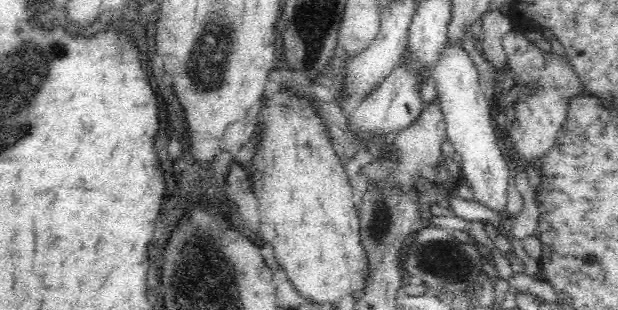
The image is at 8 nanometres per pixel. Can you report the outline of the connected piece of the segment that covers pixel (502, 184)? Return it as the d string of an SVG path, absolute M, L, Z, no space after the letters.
M444 45L441 54L438 56L436 65L432 72L434 81L436 82L437 98L440 102L440 107L444 112L446 120L446 132L448 132L448 140L454 145L456 153L462 156L462 173L466 182L473 190L473 201L486 206L496 212L509 223L512 215L507 211L508 205L508 178L512 175L513 163L504 159L498 146L498 138L500 137L496 125L492 125L494 115L490 112L490 101L480 88L478 82L478 73L476 67L468 53L462 46L446 46Z

